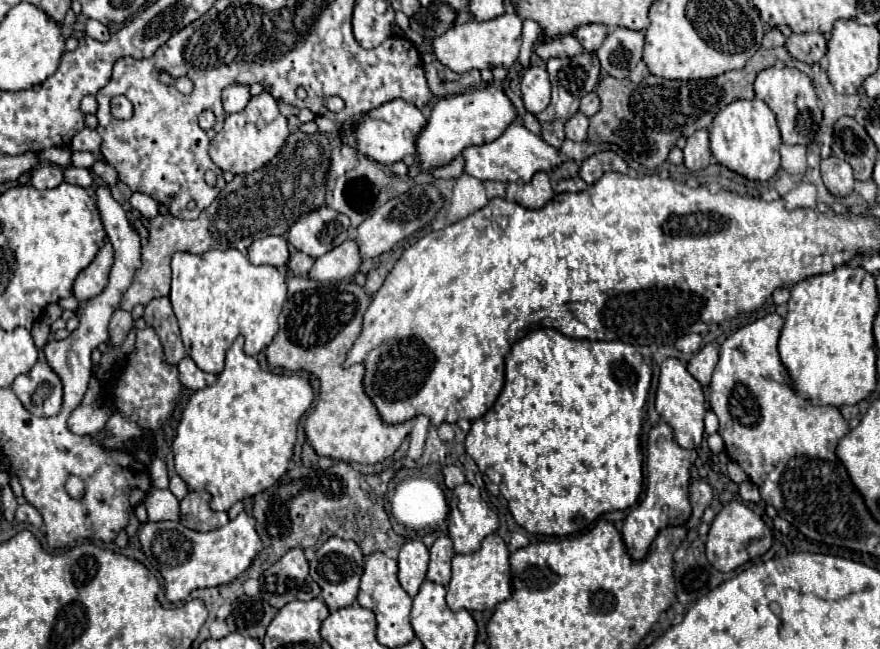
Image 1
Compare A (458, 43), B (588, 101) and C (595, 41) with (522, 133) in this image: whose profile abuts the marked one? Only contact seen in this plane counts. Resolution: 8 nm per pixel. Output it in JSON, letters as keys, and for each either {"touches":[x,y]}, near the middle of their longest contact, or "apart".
{"A":"apart","B":"apart","C":"apart"}

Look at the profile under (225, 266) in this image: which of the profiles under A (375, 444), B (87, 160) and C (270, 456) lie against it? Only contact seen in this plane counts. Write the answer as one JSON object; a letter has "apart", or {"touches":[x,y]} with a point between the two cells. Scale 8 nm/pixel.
{"A":{"touches":[278,324]},"B":"apart","C":{"touches":[229,348]}}

